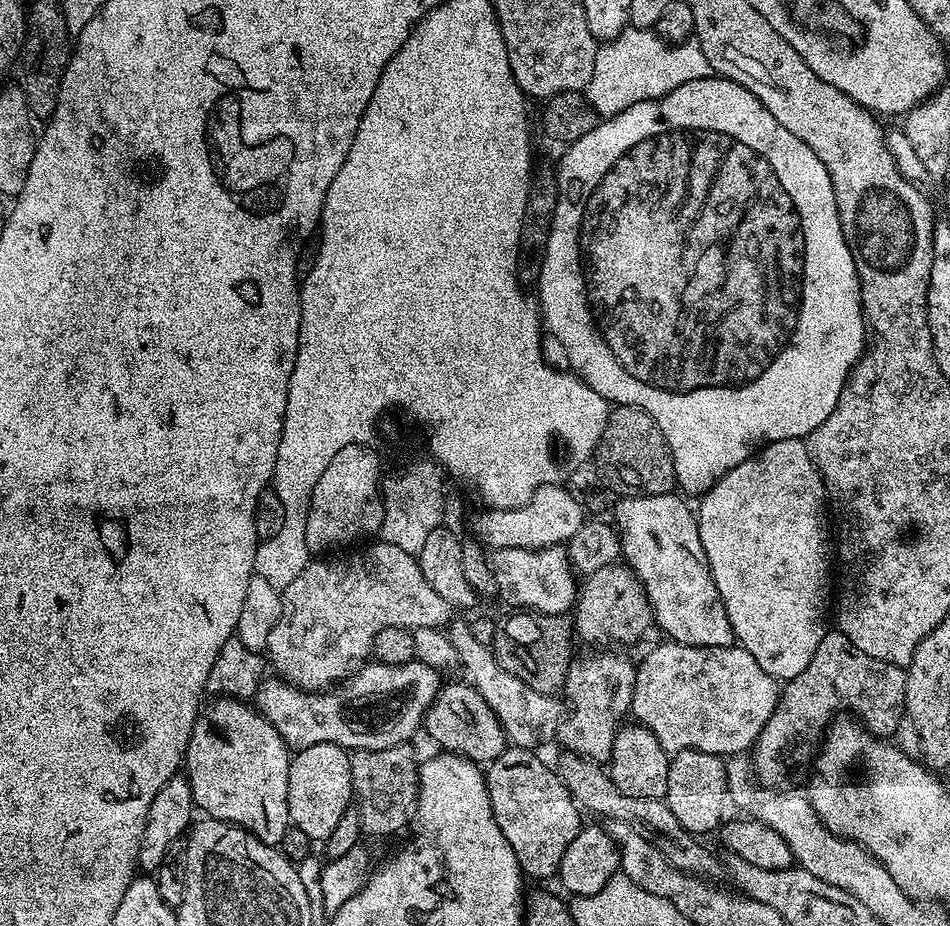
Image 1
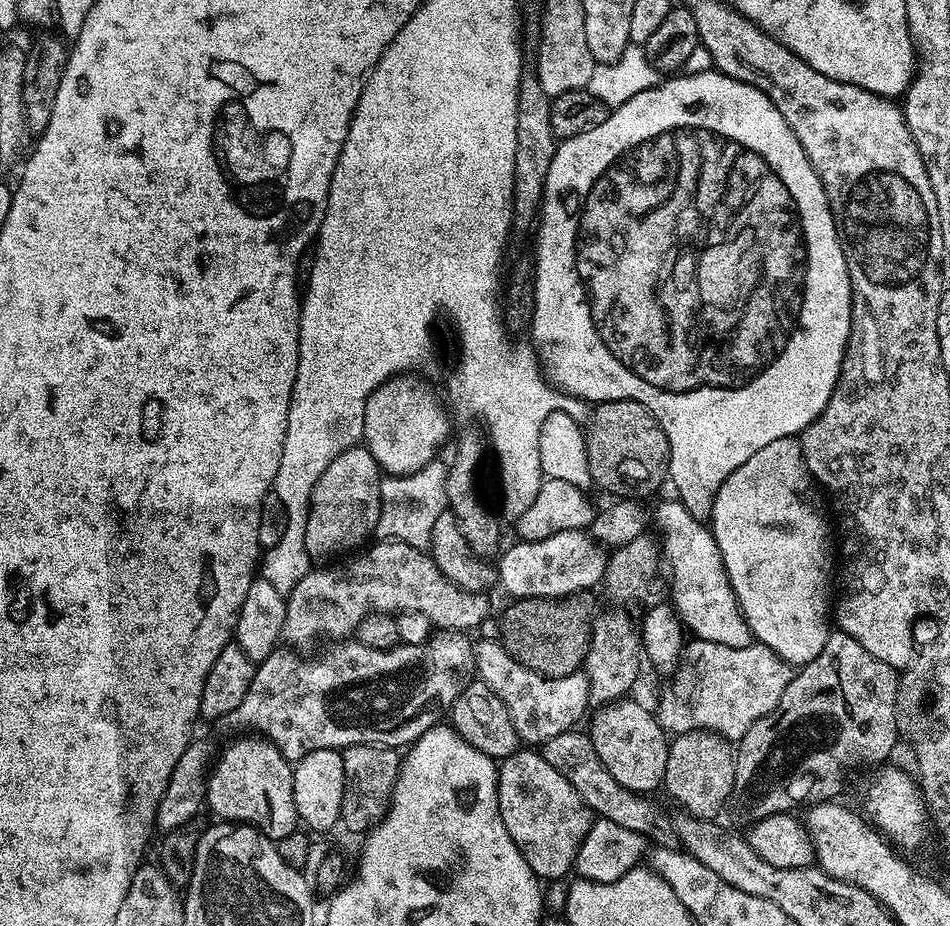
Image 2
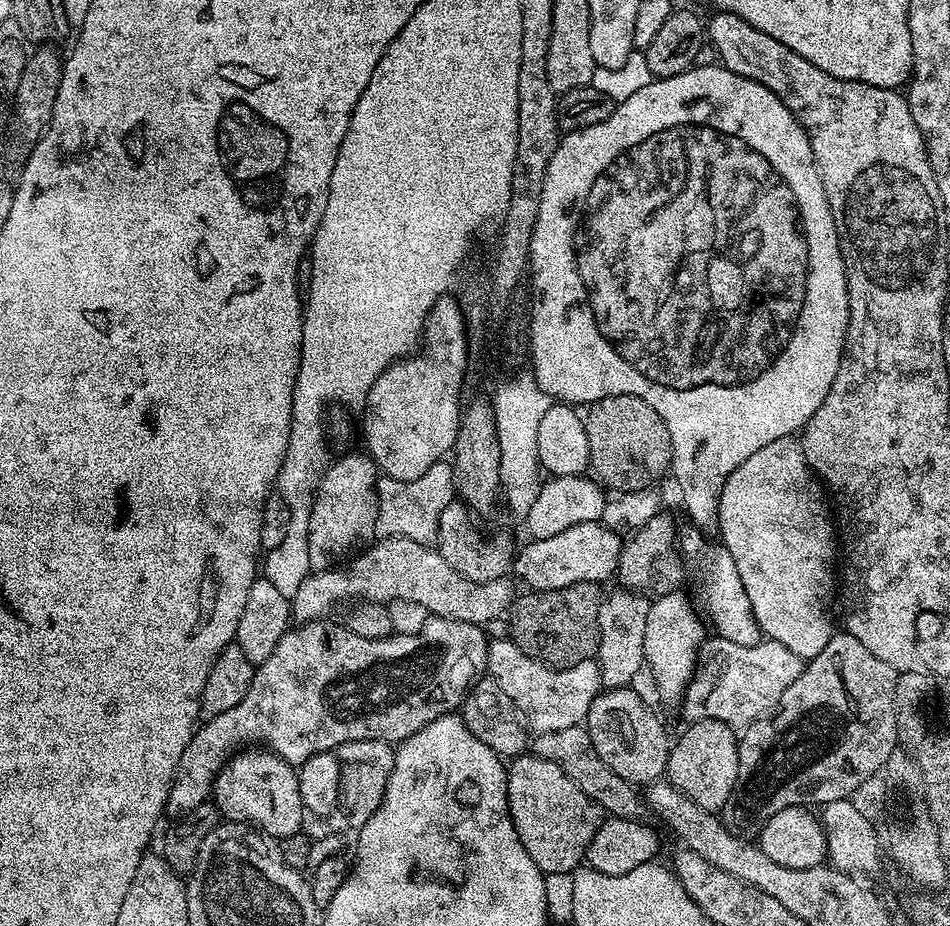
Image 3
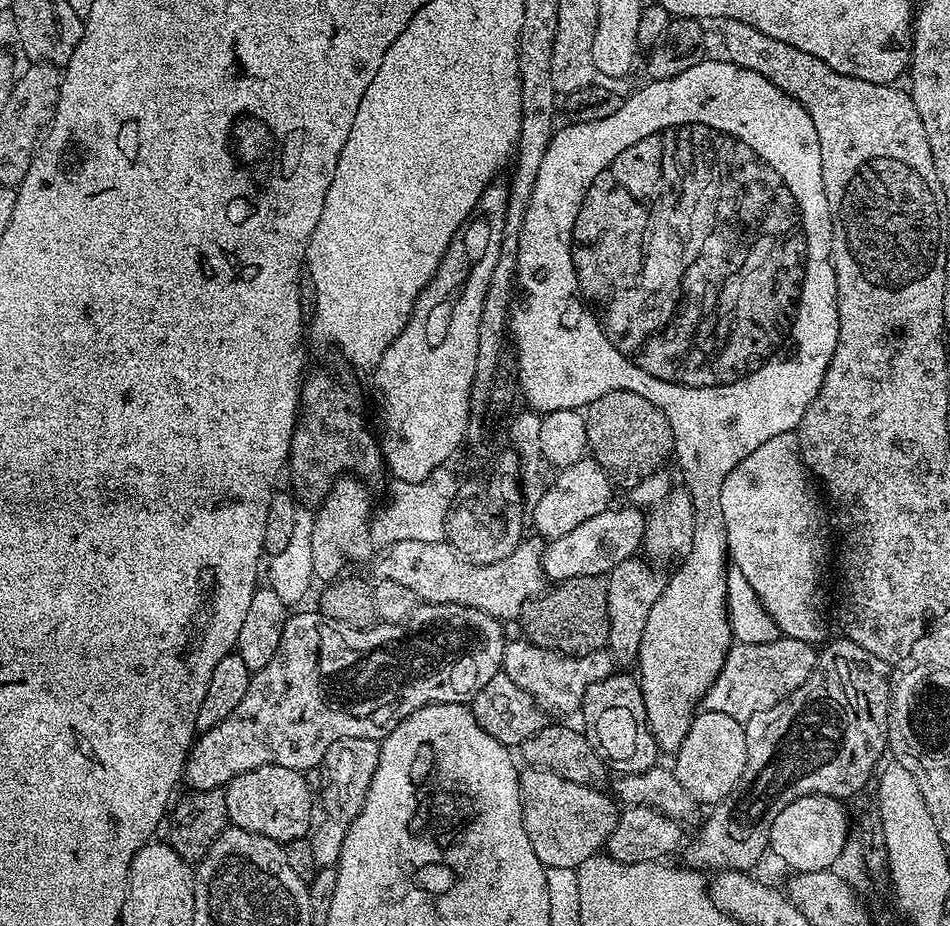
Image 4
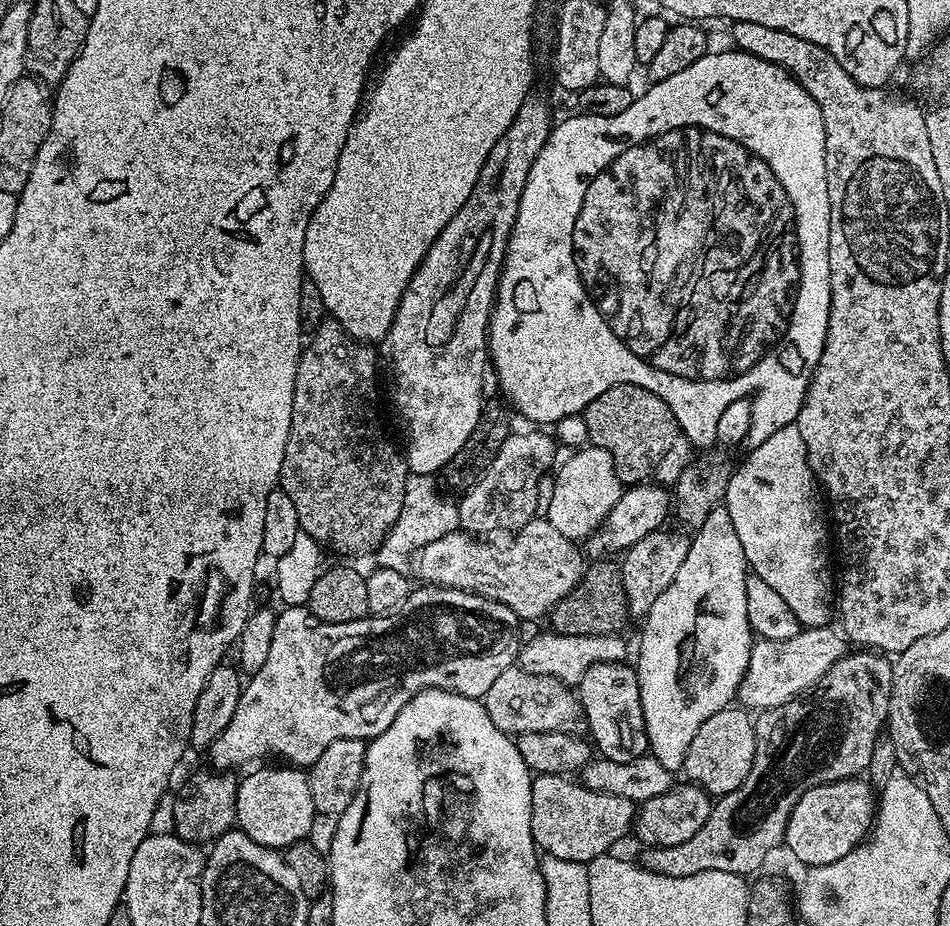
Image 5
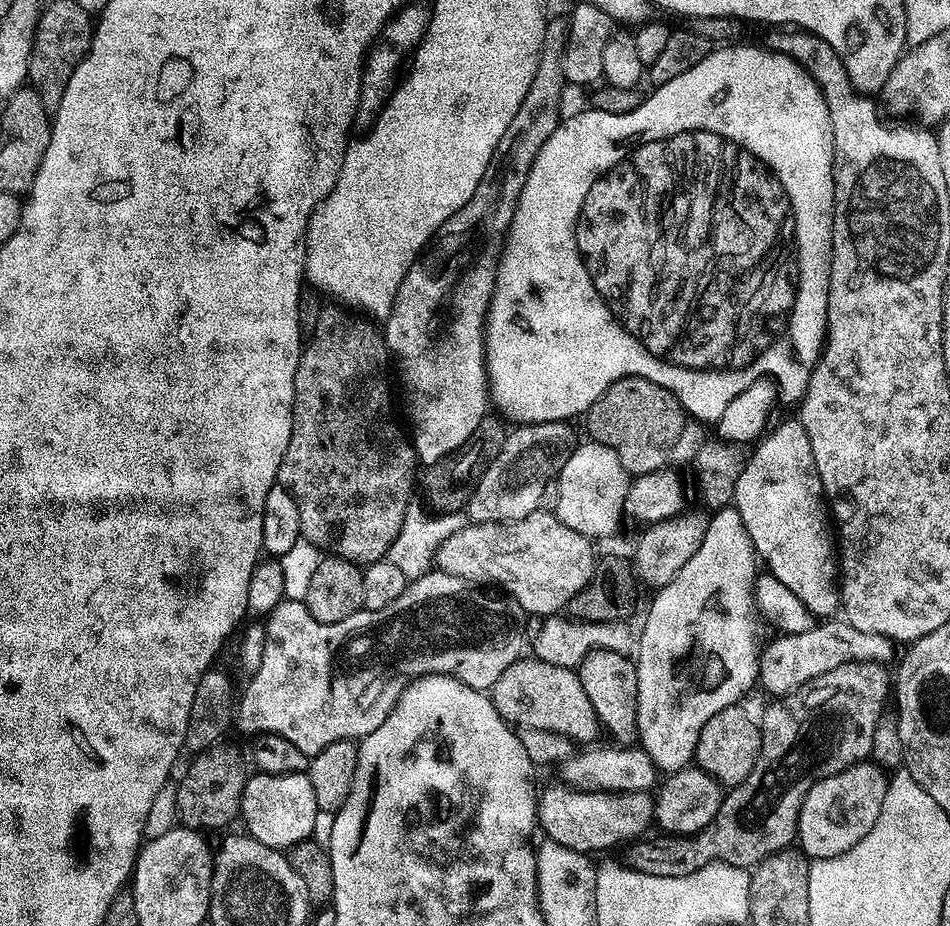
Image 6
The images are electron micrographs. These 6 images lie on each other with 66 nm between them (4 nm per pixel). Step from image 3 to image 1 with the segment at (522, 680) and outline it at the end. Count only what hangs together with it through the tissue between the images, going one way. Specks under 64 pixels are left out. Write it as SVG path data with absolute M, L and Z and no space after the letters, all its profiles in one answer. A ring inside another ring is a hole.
M453 619L447 625L446 635L452 641L459 667L464 667L463 679L482 694L486 706L504 727L505 737L517 748L539 749L543 740L552 740L556 735L556 729L560 727L562 719L562 704L556 701L555 695L530 690L514 674L502 670L502 666L496 660L491 647L482 642L477 642L468 629L468 620Z

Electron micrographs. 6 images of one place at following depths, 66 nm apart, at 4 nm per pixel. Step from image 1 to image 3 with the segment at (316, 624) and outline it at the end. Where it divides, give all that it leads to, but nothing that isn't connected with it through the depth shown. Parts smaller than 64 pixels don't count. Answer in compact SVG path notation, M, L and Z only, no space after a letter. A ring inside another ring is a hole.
M410 538L377 539L356 557L357 560L345 568L333 566L328 571L309 574L298 588L298 594L290 597L291 619L296 622L324 620L324 612L330 611L343 600L383 605L394 600L405 600L426 606L428 613L433 616L483 626L494 618L504 616L514 599L514 591L507 584L507 579L490 580L485 584L470 582L463 572L453 570L435 547L419 544Z

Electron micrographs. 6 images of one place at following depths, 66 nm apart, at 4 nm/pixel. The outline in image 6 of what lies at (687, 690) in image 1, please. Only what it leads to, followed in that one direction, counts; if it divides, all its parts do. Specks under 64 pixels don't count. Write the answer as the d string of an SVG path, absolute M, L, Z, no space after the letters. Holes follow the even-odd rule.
M828 618L817 628L805 627L803 632L781 635L781 640L764 646L760 653L759 687L769 692L769 697L779 698L788 695L806 682L826 674L843 664L870 662L887 665L892 656L893 641L882 634L868 634L866 630L854 630L843 619Z

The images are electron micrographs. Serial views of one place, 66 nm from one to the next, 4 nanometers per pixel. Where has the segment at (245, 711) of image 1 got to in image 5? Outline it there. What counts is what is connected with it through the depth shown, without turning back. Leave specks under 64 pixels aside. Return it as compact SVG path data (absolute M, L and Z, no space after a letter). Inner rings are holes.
M296 766L283 767L260 768L236 785L236 824L239 831L254 838L254 842L277 850L305 839L310 822L314 822L317 813L314 798L310 798L307 771Z

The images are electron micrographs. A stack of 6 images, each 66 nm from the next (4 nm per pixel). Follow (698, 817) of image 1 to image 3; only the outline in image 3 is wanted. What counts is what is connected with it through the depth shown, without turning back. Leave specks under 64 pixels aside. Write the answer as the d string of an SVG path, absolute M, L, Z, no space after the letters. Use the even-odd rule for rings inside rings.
M693 720L687 725L688 729L681 734L680 737L675 737L674 743L671 745L668 754L668 770L666 773L666 779L668 783L675 786L682 794L686 794L686 798L690 798L690 802L694 802L694 806L698 806L702 810L707 812L719 813L721 811L720 807L723 804L727 805L732 799L732 793L736 791L736 780L740 776L740 763L738 762L738 750L740 749L740 741L738 739L737 733L733 729L729 728L727 724L720 724L716 720Z

